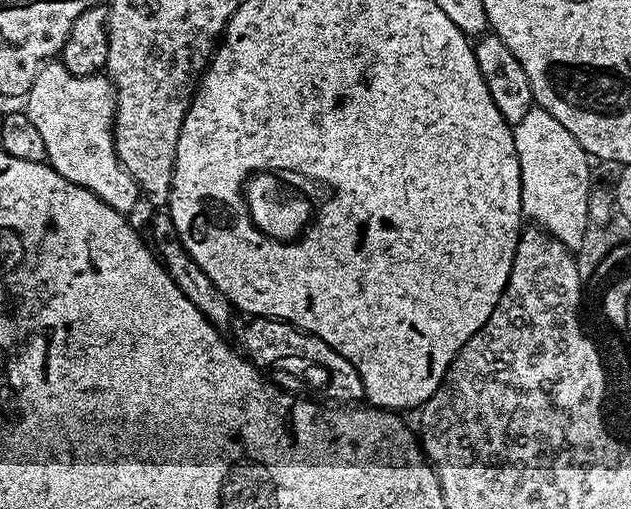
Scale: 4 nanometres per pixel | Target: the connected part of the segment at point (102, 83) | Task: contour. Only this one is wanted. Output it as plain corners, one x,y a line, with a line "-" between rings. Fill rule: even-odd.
60,60
45,63
39,76
35,76
35,84
31,84
29,93
23,102
24,113
29,115
31,124
41,133
43,145
47,148
47,162
59,176
71,180
71,184
79,184
87,188
99,200
103,200
120,214
132,215
137,202
141,198
141,190
135,180
121,167
113,143
113,117
117,111
117,94
113,84
104,73
91,76
75,76
67,70

